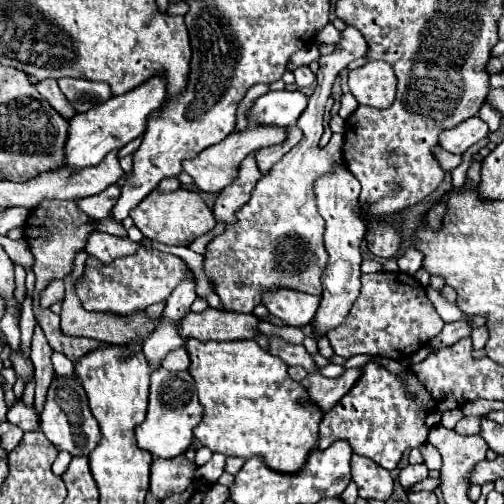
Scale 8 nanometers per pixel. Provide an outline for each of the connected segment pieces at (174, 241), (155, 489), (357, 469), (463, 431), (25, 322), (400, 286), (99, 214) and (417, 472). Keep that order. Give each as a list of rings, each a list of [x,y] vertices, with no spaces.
[[[154,189],[130,213],[130,217],[134,219],[134,225],[142,231],[142,235],[146,239],[158,241],[164,245],[182,245],[182,247],[192,243],[196,237],[212,231],[216,225],[212,211],[206,207],[202,197],[198,193],[186,191],[186,189],[176,189],[172,193],[160,193]]]
[[[184,455],[172,459],[156,459],[150,469],[150,493],[156,499],[164,499],[172,493],[184,493],[192,483],[196,465]]]
[[[352,457],[352,481],[362,499],[386,501],[392,495],[392,477],[386,469],[372,463],[368,457]]]
[[[464,416],[456,424],[454,431],[460,435],[468,436],[480,433],[480,416]]]
[[[24,293],[24,303],[22,303],[22,317],[20,317],[20,331],[22,331],[22,345],[20,351],[26,353],[26,357],[30,355],[30,341],[32,341],[32,333],[34,333],[34,313],[32,313],[32,297],[28,293]]]
[[[381,271],[374,275],[362,275],[360,297],[344,323],[328,333],[328,339],[334,353],[344,359],[360,353],[374,357],[400,357],[400,353],[416,353],[432,337],[436,337],[442,327],[444,321],[428,301],[424,287],[412,275]]]
[[[110,185],[102,193],[78,199],[78,207],[88,217],[92,217],[96,221],[102,221],[102,219],[112,217],[112,205],[116,205],[118,197],[120,197],[120,187],[118,185]]]
[[[408,465],[408,467],[404,467],[404,469],[400,471],[398,481],[400,481],[400,485],[402,485],[404,491],[410,491],[416,483],[424,481],[426,477],[428,477],[426,465]]]

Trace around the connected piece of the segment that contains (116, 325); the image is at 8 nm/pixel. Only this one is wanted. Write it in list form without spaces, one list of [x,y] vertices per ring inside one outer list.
[[[80,251],[80,257],[76,257],[76,265],[74,265],[72,275],[68,275],[64,279],[64,283],[66,283],[66,297],[64,297],[62,311],[60,311],[60,329],[62,329],[62,333],[70,335],[70,337],[90,337],[90,339],[96,339],[96,341],[102,341],[102,343],[110,343],[110,345],[128,345],[128,343],[140,341],[140,339],[146,341],[148,333],[156,327],[156,321],[160,321],[160,317],[150,319],[146,311],[144,313],[136,313],[136,317],[112,317],[110,313],[86,311],[80,305],[80,299],[76,297],[76,291],[74,291],[74,279],[84,273],[86,257],[88,255],[84,251]]]

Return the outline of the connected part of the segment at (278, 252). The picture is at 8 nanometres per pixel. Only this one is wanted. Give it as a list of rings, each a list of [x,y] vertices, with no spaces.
[[[354,27],[340,31],[340,41],[336,51],[320,57],[320,69],[316,73],[316,89],[308,97],[308,105],[296,123],[304,139],[276,163],[270,173],[266,173],[252,189],[250,201],[236,213],[236,225],[228,225],[222,235],[218,235],[206,249],[206,275],[216,283],[216,293],[220,295],[224,307],[236,313],[252,313],[256,305],[262,303],[262,293],[276,287],[292,287],[304,293],[320,295],[320,277],[328,263],[328,253],[324,249],[324,219],[316,209],[314,183],[318,177],[332,173],[342,161],[340,147],[318,147],[322,137],[322,117],[324,105],[330,97],[334,79],[342,69],[354,59],[364,57],[368,51],[364,37]]]

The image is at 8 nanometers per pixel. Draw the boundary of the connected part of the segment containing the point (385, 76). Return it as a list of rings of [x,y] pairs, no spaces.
[[[368,61],[348,73],[348,87],[360,105],[386,109],[394,101],[396,75],[386,61]]]

